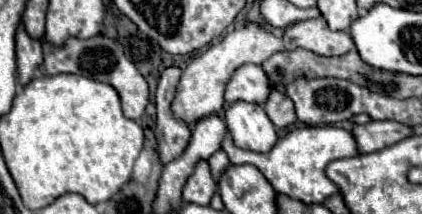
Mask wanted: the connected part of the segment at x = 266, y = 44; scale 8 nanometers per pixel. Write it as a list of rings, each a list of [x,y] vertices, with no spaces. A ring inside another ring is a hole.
[[[246,24],[244,28],[226,34],[218,44],[212,44],[206,52],[196,56],[186,66],[186,70],[176,86],[176,96],[170,104],[174,118],[182,120],[184,124],[192,124],[192,122],[198,122],[200,118],[206,118],[210,114],[218,114],[224,106],[224,86],[238,66],[248,64],[248,62],[262,64],[274,52],[283,50],[282,40],[276,38],[274,34],[262,30],[258,24]]]

